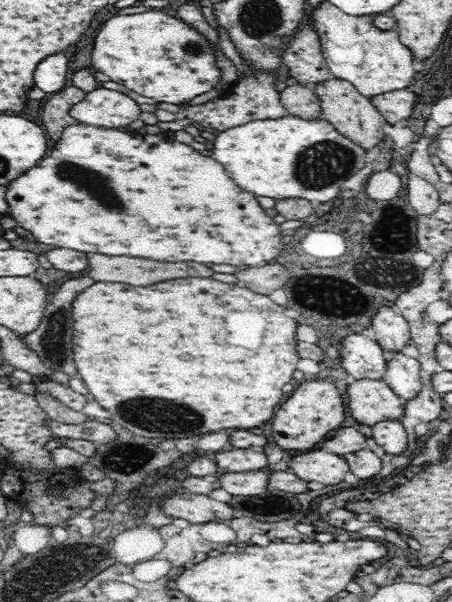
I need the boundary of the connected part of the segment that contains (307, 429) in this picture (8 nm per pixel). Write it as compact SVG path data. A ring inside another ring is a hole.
M328 380L306 382L298 386L296 392L274 414L272 436L276 445L286 452L294 450L300 453L308 449L316 449L329 435L341 427L344 416L346 416L344 400L332 382Z

